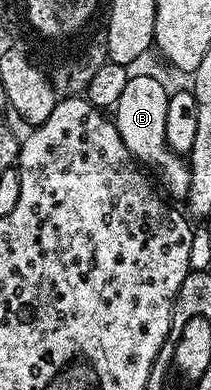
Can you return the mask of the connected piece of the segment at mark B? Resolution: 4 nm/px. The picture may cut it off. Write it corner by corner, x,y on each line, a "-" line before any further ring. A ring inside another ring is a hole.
132,74
128,78
125,90
122,91
121,97
113,109
113,118
117,133
121,133
121,141
125,141
125,149
129,149
129,153
136,163
142,165
154,176
158,186
172,200
179,199
175,201
183,201
186,200
189,193
189,169
187,168
186,158
178,155
167,144
167,138
165,137
165,109
167,108
168,98
169,91
163,88
161,80
154,79
151,75

